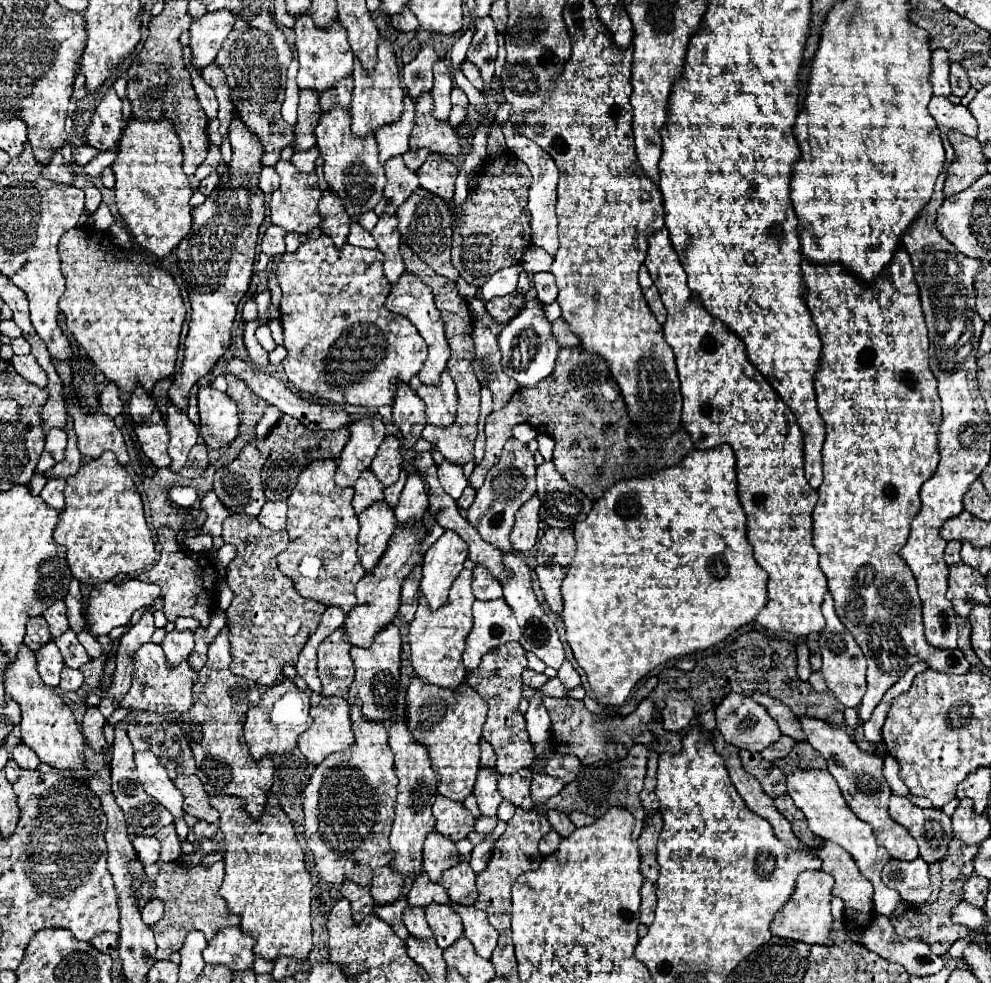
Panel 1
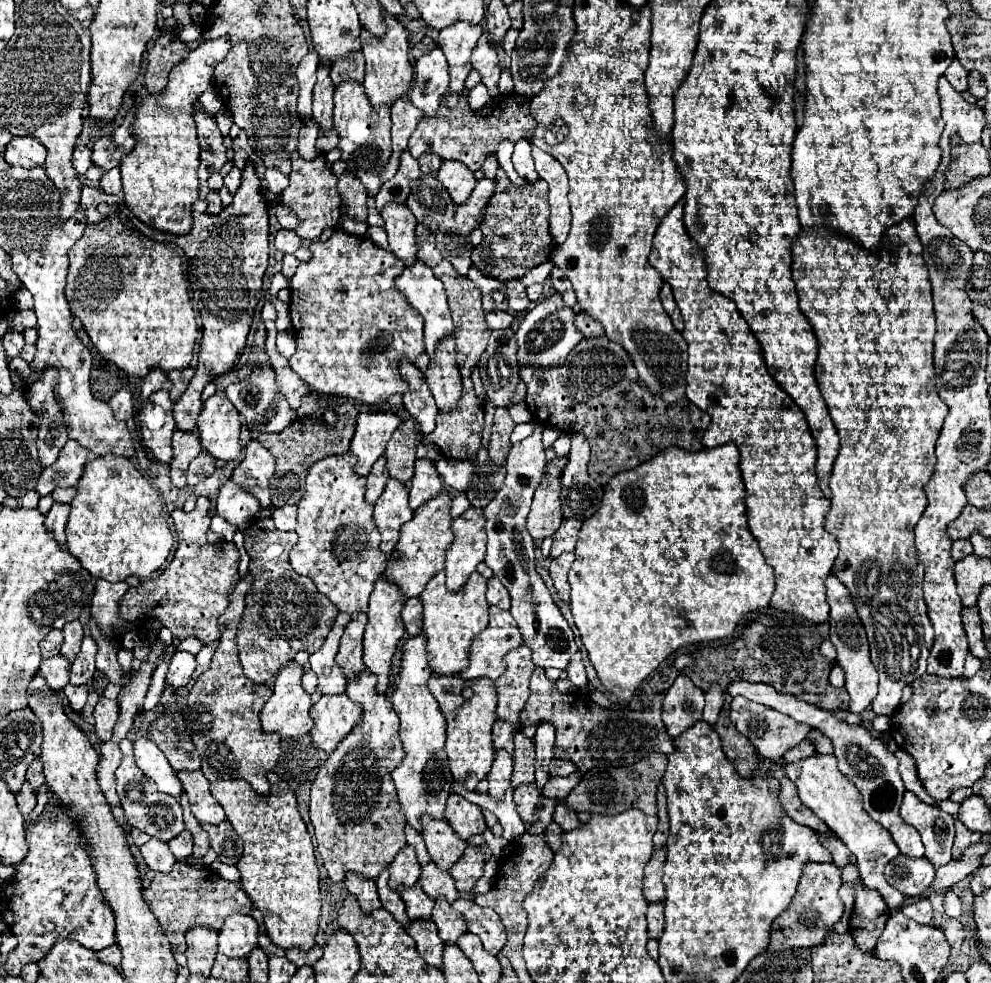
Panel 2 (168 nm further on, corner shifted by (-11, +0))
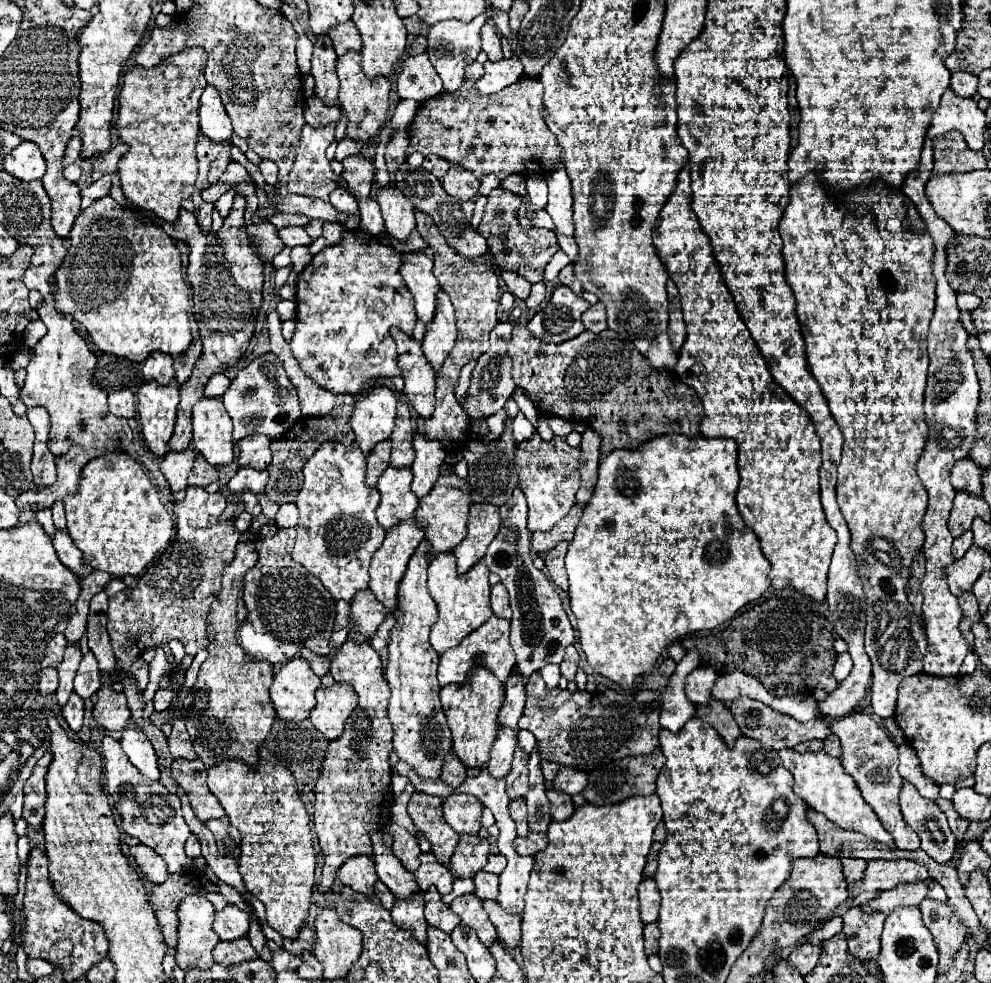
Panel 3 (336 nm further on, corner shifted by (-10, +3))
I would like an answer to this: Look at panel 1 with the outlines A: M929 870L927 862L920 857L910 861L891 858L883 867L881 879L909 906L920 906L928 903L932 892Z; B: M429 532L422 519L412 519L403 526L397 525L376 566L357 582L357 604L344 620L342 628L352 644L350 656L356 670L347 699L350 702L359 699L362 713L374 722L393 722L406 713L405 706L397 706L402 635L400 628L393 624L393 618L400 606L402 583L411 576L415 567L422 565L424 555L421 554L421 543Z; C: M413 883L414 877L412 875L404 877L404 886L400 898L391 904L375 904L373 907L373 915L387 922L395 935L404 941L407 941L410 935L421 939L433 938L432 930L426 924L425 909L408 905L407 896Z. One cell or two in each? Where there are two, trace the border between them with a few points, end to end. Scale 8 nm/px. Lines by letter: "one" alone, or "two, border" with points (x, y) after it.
A: one
B: two, border (392, 623), (387, 623), (374, 636), (372, 642), (367, 647), (352, 645)
C: two, border (407, 904), (402, 912), (402, 923), (410, 934)

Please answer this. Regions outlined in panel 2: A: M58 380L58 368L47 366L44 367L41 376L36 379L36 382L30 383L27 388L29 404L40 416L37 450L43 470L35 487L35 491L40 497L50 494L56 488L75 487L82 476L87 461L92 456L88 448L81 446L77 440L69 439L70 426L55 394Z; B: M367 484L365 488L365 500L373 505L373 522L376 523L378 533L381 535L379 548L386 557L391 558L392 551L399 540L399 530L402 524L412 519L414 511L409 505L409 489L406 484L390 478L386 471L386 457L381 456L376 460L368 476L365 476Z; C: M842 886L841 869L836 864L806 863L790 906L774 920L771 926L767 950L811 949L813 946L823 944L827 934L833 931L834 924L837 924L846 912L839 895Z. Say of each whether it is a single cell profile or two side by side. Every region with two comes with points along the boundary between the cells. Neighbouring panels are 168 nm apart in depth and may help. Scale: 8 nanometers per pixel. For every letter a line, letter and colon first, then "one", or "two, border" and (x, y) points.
A: two, border (68, 438), (51, 464), (43, 467)
B: two, border (390, 478), (385, 483), (376, 501), (372, 504)
C: one

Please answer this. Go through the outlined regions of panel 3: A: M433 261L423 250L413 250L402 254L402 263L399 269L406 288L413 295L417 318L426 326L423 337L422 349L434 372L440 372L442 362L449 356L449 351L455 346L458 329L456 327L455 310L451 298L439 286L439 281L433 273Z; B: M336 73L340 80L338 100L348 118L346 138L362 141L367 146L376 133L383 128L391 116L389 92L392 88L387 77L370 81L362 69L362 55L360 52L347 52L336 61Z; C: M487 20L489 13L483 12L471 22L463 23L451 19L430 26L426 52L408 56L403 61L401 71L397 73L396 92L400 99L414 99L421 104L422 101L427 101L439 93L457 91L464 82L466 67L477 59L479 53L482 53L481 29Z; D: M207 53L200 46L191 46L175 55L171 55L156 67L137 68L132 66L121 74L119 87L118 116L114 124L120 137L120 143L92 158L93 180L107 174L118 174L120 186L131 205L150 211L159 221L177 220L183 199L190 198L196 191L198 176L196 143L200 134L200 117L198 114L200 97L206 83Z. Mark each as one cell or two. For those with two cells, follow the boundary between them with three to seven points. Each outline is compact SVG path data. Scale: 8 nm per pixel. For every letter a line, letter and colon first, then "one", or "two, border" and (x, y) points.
A: two, border (441, 289), (436, 294), (437, 301), (432, 319), (425, 325)
B: one
C: two, border (426, 51), (434, 70), (442, 82), (442, 89), (444, 91)
D: two, border (120, 142), (123, 142), (128, 148), (117, 162), (117, 172)

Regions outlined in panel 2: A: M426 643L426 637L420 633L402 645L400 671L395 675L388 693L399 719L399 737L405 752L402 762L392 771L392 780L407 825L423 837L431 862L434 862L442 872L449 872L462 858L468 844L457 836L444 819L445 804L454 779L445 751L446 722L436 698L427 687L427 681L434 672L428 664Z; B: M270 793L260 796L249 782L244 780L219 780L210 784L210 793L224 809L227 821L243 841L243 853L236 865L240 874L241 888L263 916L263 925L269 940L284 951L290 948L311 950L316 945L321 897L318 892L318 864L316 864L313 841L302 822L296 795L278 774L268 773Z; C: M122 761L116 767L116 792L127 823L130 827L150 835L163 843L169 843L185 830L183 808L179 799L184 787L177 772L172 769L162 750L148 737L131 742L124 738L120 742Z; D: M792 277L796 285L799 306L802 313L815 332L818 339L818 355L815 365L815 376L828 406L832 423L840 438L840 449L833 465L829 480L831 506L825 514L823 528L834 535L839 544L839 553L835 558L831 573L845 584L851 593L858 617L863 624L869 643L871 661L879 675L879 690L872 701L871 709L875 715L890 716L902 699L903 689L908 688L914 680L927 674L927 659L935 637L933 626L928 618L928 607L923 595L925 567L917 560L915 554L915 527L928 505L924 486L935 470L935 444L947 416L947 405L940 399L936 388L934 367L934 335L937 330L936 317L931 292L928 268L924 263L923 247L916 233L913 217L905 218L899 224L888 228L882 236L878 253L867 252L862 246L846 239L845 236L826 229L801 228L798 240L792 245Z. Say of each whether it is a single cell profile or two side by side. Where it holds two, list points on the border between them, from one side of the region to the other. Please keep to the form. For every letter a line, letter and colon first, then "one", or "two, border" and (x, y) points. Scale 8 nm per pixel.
A: two, border (443, 819), (435, 819), (425, 814), (421, 818), (421, 835)
B: one
C: two, border (133, 742), (133, 758), (137, 767), (160, 791), (166, 792), (178, 799)
D: one

